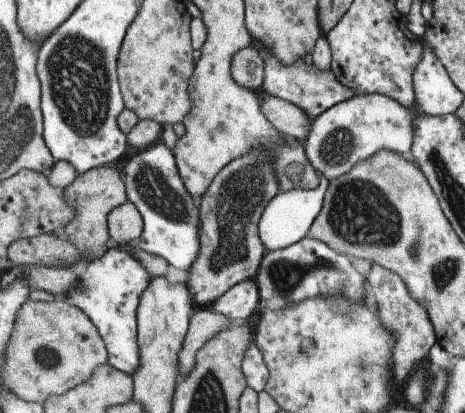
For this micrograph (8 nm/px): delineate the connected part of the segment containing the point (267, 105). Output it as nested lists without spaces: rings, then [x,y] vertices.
[[[262,92],[262,111],[271,124],[286,136],[293,136],[300,142],[308,137],[310,116],[299,105]]]

